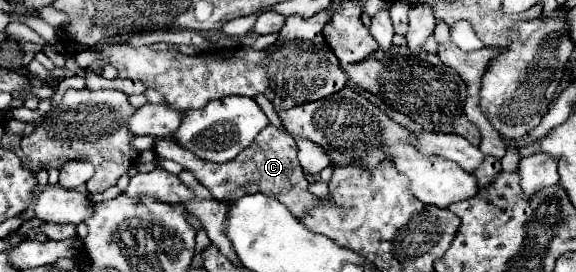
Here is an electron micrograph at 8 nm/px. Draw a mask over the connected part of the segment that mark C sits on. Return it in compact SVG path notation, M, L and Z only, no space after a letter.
M267 125L255 137L255 143L247 151L243 151L233 161L223 163L223 167L215 167L215 163L205 163L205 161L197 159L191 151L185 151L175 141L173 141L173 147L155 147L155 153L159 157L171 159L171 161L183 165L183 169L191 171L199 179L199 183L203 183L209 189L209 193L217 201L237 201L243 195L263 193L267 197L281 201L297 217L303 217L311 207L321 205L321 199L309 191L309 181L305 179L303 169L297 161L295 139L285 129L277 129L275 125Z

